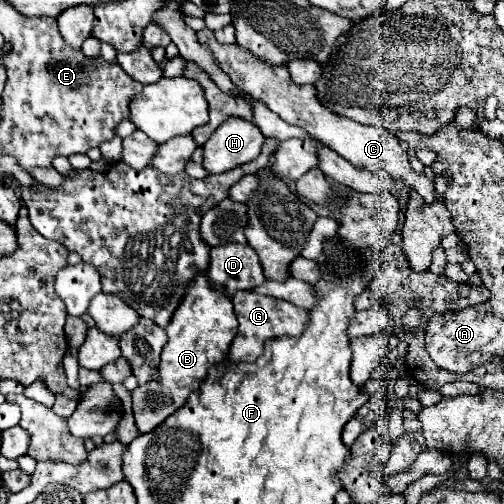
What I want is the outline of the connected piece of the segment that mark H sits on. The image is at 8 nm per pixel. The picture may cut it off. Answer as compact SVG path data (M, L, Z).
M238 116L222 122L220 128L208 138L204 148L204 166L210 174L226 172L256 160L262 152L264 134L260 128Z

